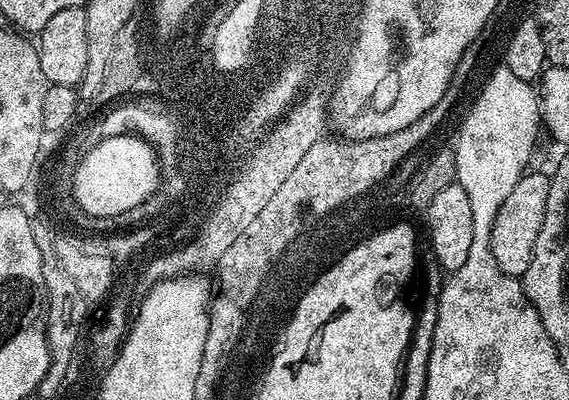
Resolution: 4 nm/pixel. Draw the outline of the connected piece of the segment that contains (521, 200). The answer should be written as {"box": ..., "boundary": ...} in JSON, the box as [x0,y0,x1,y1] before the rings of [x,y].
{"box":[490,173,550,276],"boundary":[[[524,173],[514,184],[514,192],[506,196],[498,216],[494,219],[494,228],[490,236],[490,246],[494,248],[494,260],[498,260],[498,268],[513,276],[522,276],[534,256],[534,240],[538,240],[538,232],[542,228],[542,216],[546,216],[546,198],[550,196],[549,175]]]}

